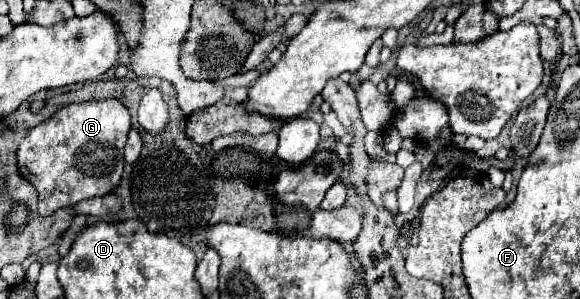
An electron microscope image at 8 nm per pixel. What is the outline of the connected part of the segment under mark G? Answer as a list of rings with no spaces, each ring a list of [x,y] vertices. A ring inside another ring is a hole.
[[[103,99],[103,101],[67,105],[59,109],[51,119],[31,129],[19,145],[17,159],[19,159],[19,173],[27,181],[31,181],[39,191],[39,209],[37,209],[39,215],[47,217],[47,215],[53,215],[61,207],[69,207],[83,199],[111,193],[121,181],[121,173],[125,165],[123,147],[125,147],[129,129],[131,129],[131,117],[119,99]]]

